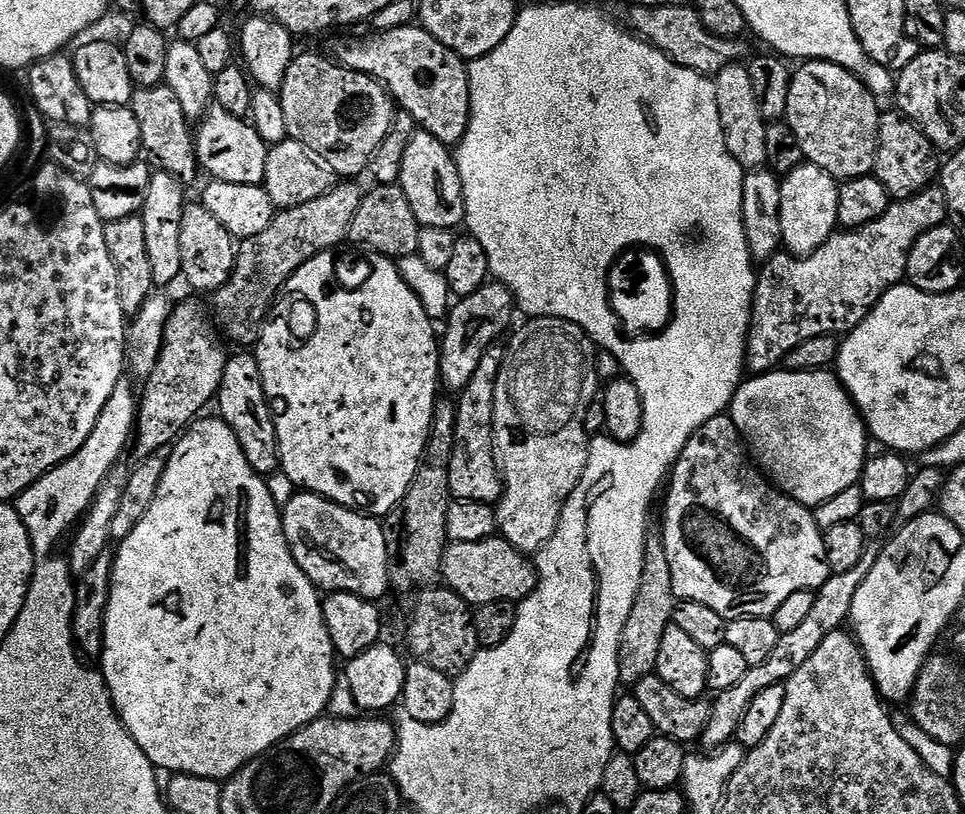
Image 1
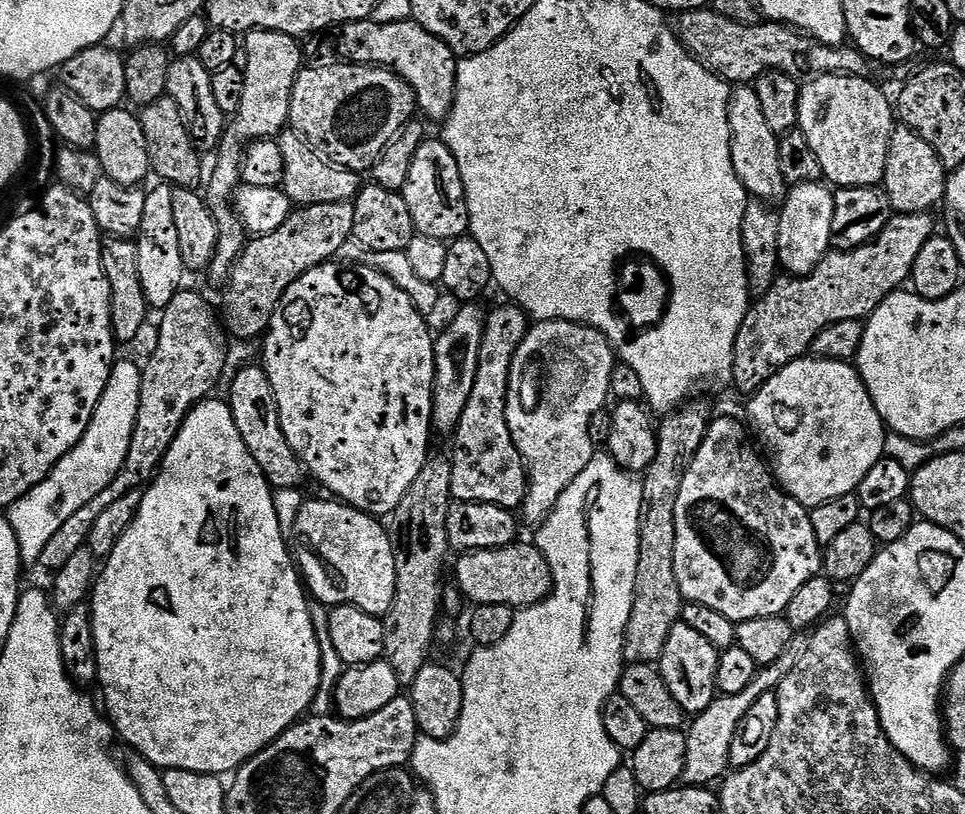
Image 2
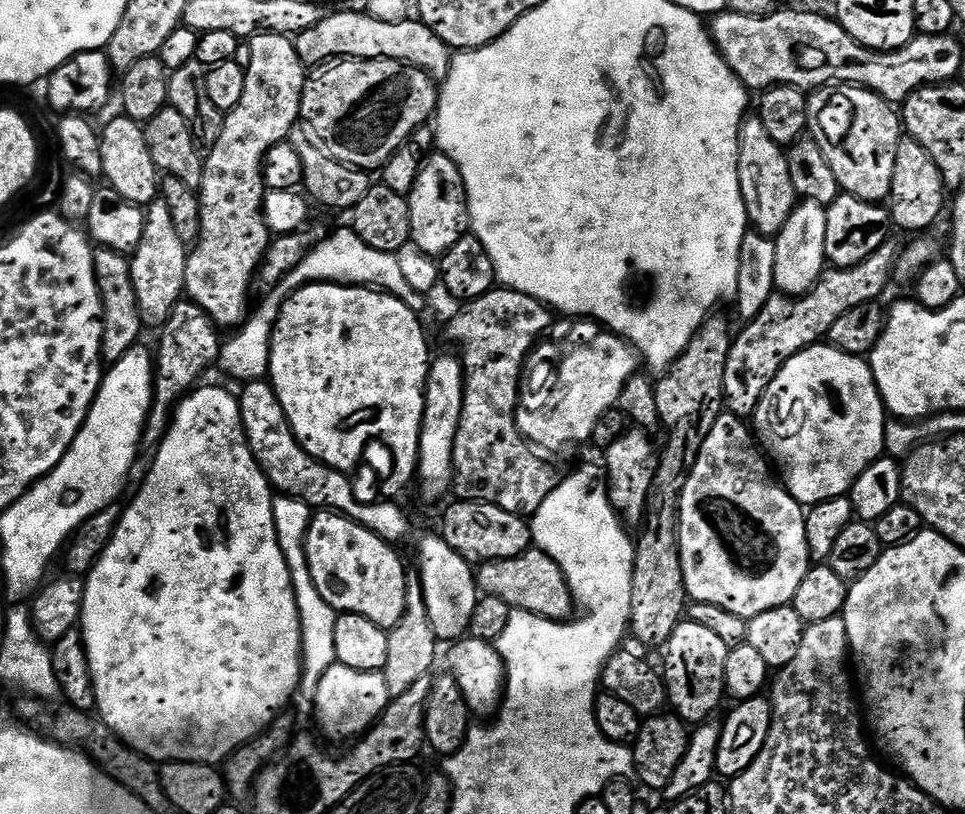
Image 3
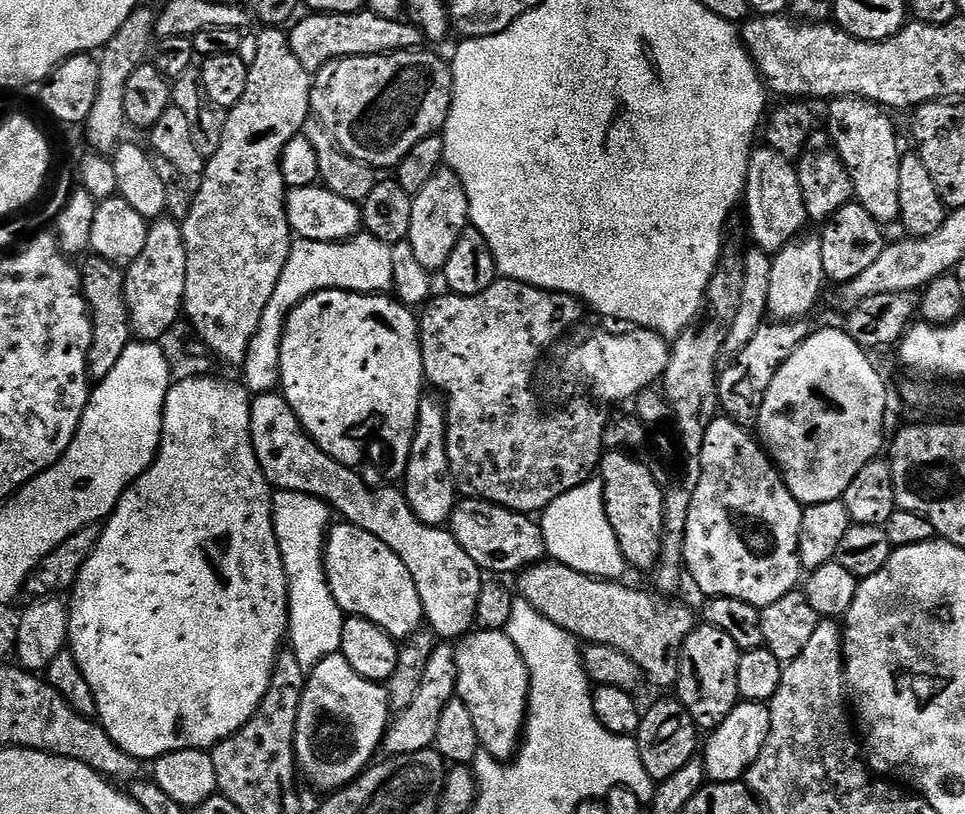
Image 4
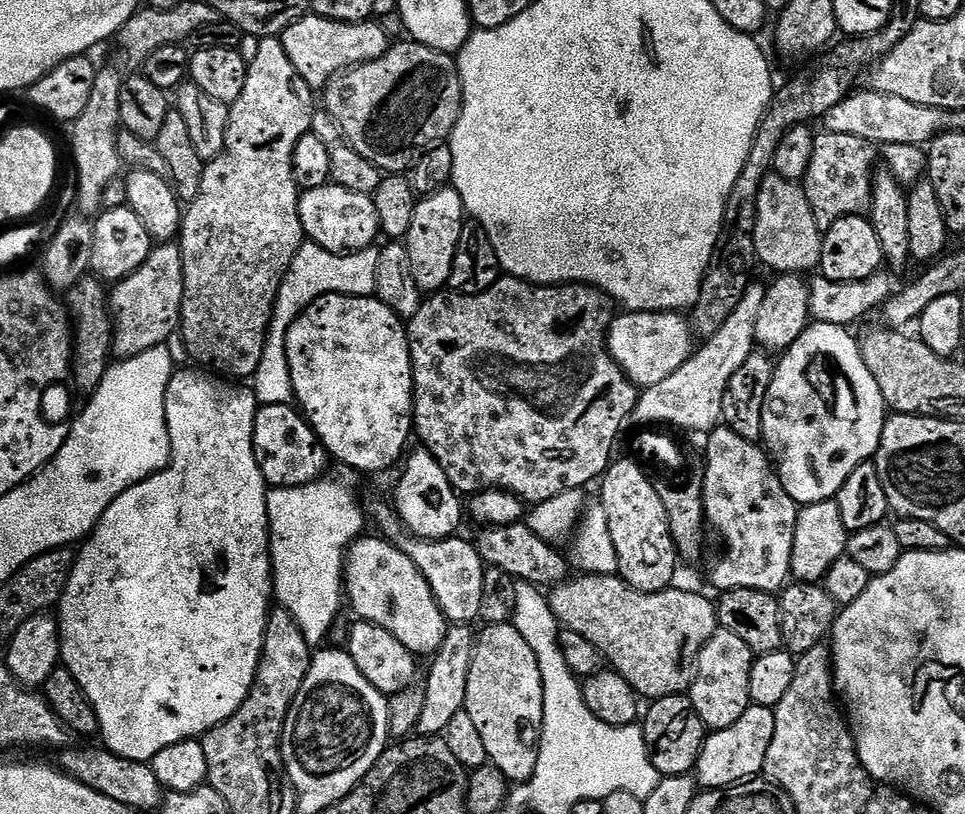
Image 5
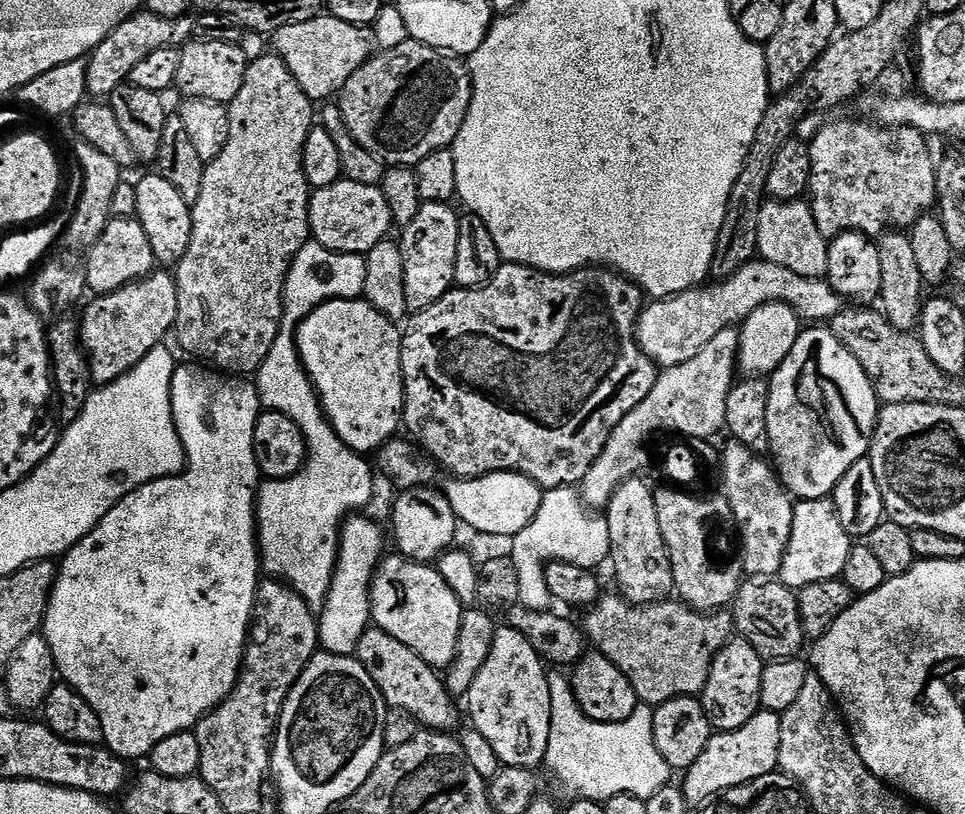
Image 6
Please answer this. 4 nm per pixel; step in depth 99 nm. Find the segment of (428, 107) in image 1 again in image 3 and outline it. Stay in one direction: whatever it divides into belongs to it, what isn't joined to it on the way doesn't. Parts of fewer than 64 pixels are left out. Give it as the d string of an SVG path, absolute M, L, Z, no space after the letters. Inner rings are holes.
M367 11L360 12L331 12L324 15L308 30L296 33L294 43L298 50L298 58L305 66L324 66L345 58L353 60L401 60L404 64L412 64L427 72L433 80L444 81L452 65L453 49L449 48L430 26L426 26L419 18L410 18L406 22L378 22L378 18L368 15Z

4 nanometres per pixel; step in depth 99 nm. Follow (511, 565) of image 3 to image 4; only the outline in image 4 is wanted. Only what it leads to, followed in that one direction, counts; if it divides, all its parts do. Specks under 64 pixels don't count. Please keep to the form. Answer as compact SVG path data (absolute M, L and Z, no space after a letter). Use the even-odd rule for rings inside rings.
M555 562L531 564L515 580L514 588L519 599L554 622L554 626L566 630L584 644L614 646L614 650L622 650L622 654L638 666L647 683L649 680L668 689L675 685L682 642L686 642L698 624L697 613L695 616L676 598L665 598L652 590L639 592L636 588L627 588L624 582L587 576Z

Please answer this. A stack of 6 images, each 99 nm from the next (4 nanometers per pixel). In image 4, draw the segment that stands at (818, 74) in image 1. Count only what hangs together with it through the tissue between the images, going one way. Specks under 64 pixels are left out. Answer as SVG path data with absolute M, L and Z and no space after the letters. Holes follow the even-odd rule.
M842 96L829 104L832 105L828 108L826 132L852 178L855 203L870 210L881 226L888 226L891 220L899 221L898 170L902 149L896 141L896 128L888 117L891 115L881 105L858 96Z

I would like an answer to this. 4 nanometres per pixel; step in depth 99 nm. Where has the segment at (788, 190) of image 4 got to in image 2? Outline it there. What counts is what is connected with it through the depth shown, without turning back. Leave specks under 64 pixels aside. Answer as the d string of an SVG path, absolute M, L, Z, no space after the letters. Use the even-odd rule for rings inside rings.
M736 86L732 88L732 97L728 103L728 121L732 131L732 161L734 170L748 191L749 197L775 205L788 195L789 184L782 178L781 159L778 158L780 136L770 130L766 118L762 115L762 106L758 103L755 87Z

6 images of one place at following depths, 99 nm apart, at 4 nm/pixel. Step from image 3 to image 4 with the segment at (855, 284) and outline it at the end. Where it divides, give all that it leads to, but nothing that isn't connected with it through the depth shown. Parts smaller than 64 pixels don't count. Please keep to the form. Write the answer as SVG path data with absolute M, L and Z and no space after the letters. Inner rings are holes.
M776 320L775 322L765 322L746 342L746 346L741 352L735 353L733 364L725 363L718 376L720 385L720 406L719 411L727 419L741 424L749 430L755 429L760 422L762 414L762 402L766 402L766 390L770 390L770 382L774 382L774 374L782 370L786 358L806 342L810 335L809 321L803 320Z

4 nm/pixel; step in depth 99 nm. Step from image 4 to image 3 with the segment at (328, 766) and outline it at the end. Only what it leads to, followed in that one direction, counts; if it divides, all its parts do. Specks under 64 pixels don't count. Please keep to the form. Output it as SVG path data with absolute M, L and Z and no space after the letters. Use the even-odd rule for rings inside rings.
M338 662L330 666L330 670L322 674L322 682L318 682L314 720L315 723L320 723L321 730L328 736L359 738L380 719L388 708L389 699L383 672L354 670Z

